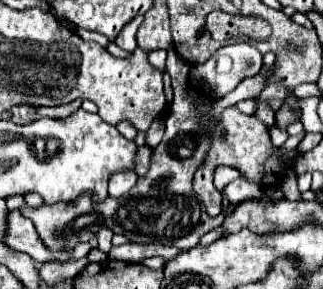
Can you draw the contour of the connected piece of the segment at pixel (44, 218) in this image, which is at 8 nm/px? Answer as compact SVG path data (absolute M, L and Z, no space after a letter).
M169 50L167 72L173 80L175 100L171 104L171 114L167 116L167 130L163 140L153 152L149 172L145 174L145 178L137 180L137 184L131 188L129 194L125 194L119 200L107 198L103 204L91 204L89 194L83 194L81 198L69 204L57 202L53 206L43 204L39 208L31 208L25 204L23 208L19 208L21 216L29 218L35 224L37 234L41 236L45 246L49 246L49 250L53 252L73 250L73 246L79 242L81 230L97 232L103 226L111 228L115 234L127 236L131 242L141 242L141 244L161 242L161 244L177 246L181 250L189 250L197 246L199 238L205 232L211 232L213 228L223 224L227 212L221 212L219 216L205 214L205 206L201 206L201 198L197 198L197 192L193 190L193 174L197 172L201 162L205 162L205 154L209 152L209 134L201 130L199 118L203 118L203 114L199 114L199 110L205 110L209 114L209 122L217 122L225 106L233 106L247 98L257 98L257 94L263 90L267 82L265 78L269 76L271 68L259 72L257 76L245 78L241 82L241 90L237 88L229 92L225 98L209 100L209 102L205 102L205 98L201 98L201 94L197 94L195 90L189 90L187 86L189 68L191 66L183 58L179 58L173 50Z

